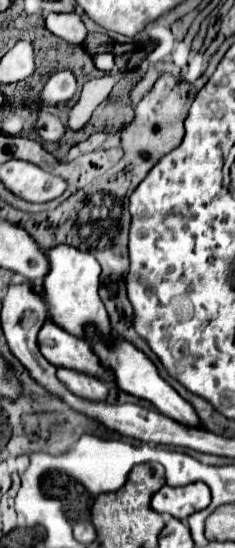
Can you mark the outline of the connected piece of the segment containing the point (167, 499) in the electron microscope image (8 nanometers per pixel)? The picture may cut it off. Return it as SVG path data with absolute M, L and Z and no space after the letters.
M190 483L184 487L164 485L152 497L152 509L158 513L170 513L172 517L186 521L192 513L208 507L210 489L206 483Z

